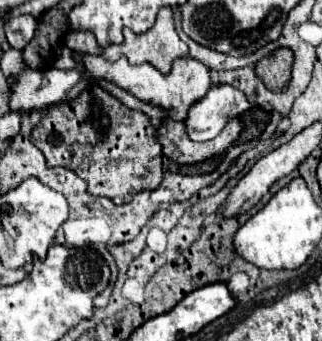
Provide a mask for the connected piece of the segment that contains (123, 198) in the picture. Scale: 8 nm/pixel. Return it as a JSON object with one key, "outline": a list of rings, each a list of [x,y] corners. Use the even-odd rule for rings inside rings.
{"outline":[[[99,86],[99,96],[85,90],[77,98],[49,106],[41,122],[31,130],[31,142],[43,152],[47,166],[73,170],[87,182],[87,192],[105,196],[115,204],[131,202],[141,190],[155,190],[163,180],[161,144],[149,116],[129,110]]]}

